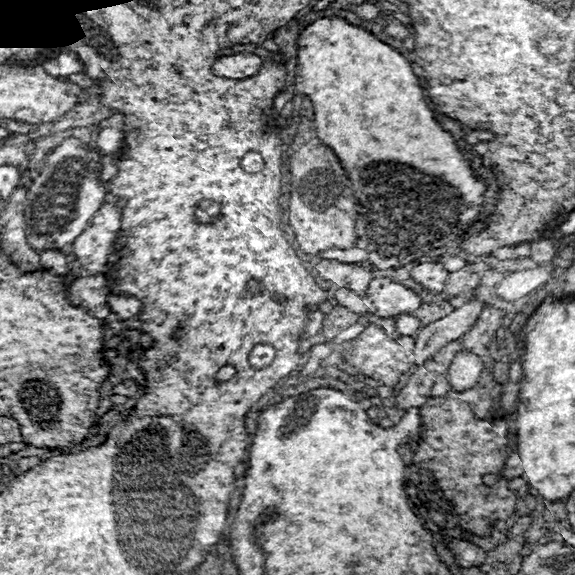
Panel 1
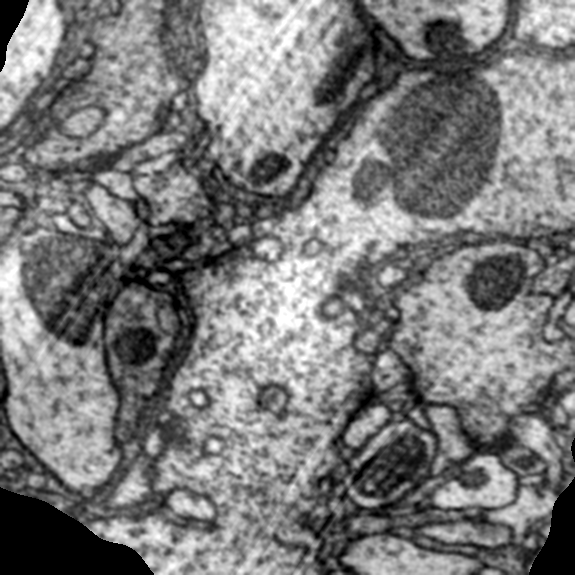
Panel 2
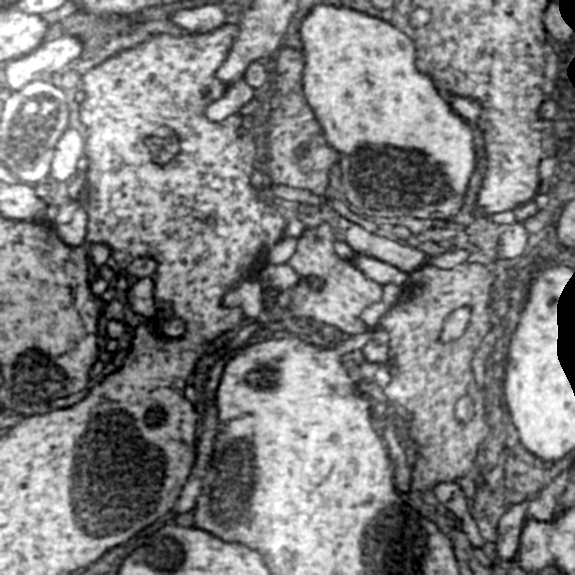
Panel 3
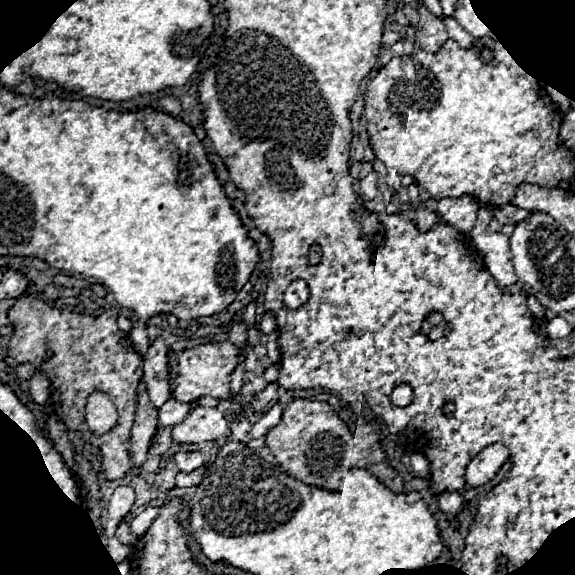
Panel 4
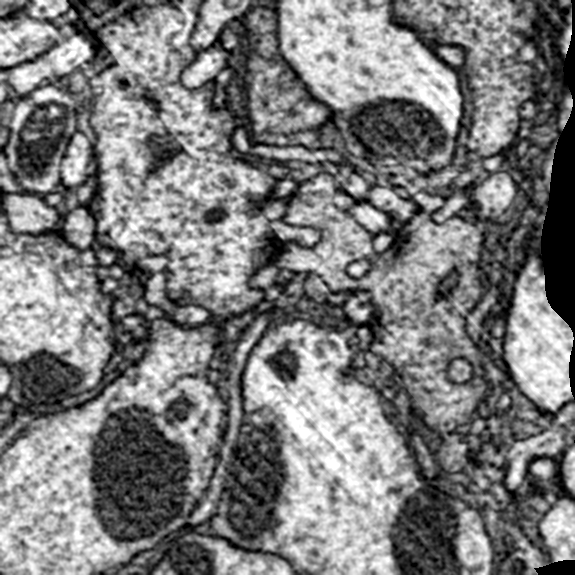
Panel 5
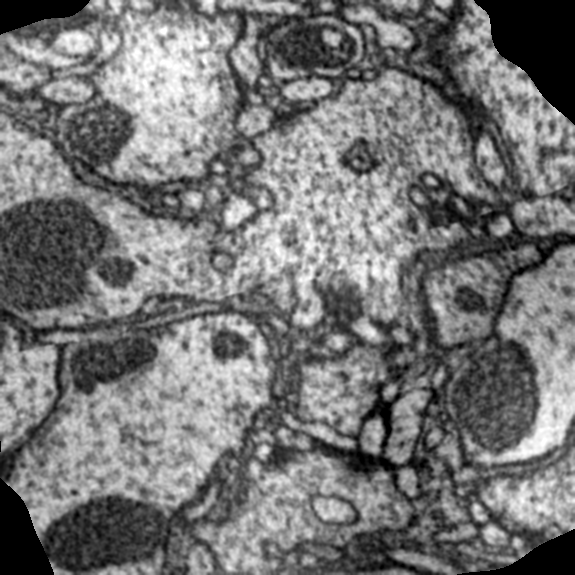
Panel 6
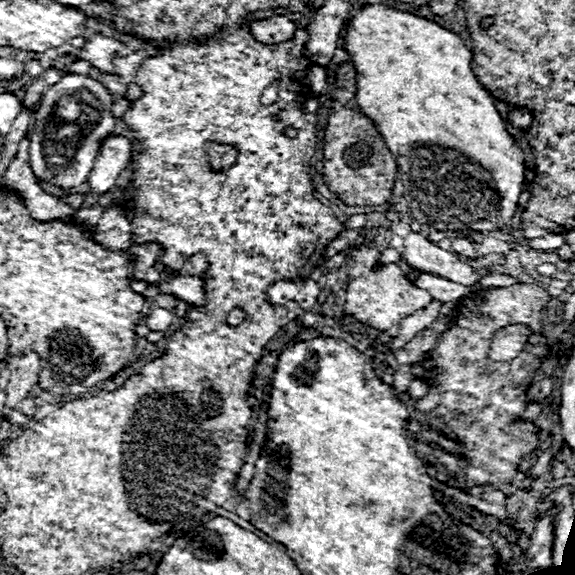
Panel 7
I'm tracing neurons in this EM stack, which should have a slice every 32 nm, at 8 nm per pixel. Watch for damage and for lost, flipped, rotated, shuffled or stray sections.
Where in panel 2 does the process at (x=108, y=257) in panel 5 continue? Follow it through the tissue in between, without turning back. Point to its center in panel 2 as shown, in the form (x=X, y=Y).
(x=367, y=343)

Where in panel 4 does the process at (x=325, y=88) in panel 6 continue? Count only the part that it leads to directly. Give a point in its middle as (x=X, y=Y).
(x=493, y=247)

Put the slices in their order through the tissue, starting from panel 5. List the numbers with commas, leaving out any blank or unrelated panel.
5, 3, 6, 7, 2, 4, 1

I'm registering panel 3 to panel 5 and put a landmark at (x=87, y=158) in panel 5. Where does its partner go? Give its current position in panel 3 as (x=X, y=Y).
(x=79, y=151)

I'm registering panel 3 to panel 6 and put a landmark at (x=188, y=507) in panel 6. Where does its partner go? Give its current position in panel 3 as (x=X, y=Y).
(x=396, y=475)

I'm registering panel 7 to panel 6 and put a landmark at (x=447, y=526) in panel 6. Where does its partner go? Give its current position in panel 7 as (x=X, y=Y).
(x=557, y=267)

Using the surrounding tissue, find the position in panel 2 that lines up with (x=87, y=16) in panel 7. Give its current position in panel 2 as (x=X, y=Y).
(x=333, y=558)

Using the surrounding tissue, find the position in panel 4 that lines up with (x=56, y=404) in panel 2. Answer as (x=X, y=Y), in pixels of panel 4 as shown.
(x=342, y=531)

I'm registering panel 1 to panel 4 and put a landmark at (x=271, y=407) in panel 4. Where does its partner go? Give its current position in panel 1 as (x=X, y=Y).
(x=327, y=261)

